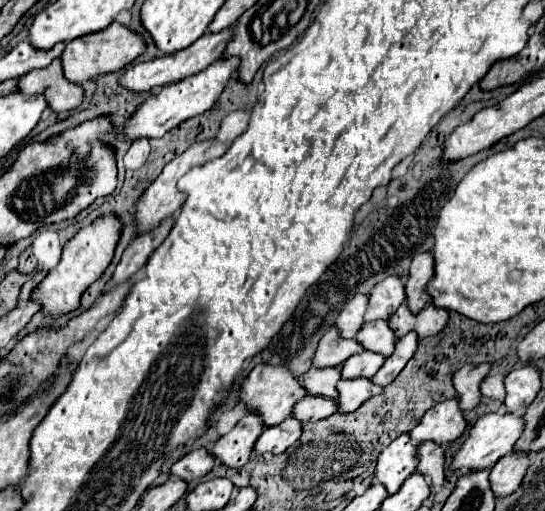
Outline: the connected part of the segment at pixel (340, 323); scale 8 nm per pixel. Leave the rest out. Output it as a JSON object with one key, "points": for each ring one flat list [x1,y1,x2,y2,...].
{"points":[[355,295,339,313,339,317,335,319,335,327,339,331,339,335,343,339,353,339,353,335,357,335,357,331,361,329,363,315,365,315,365,307,367,307,367,295]]}

